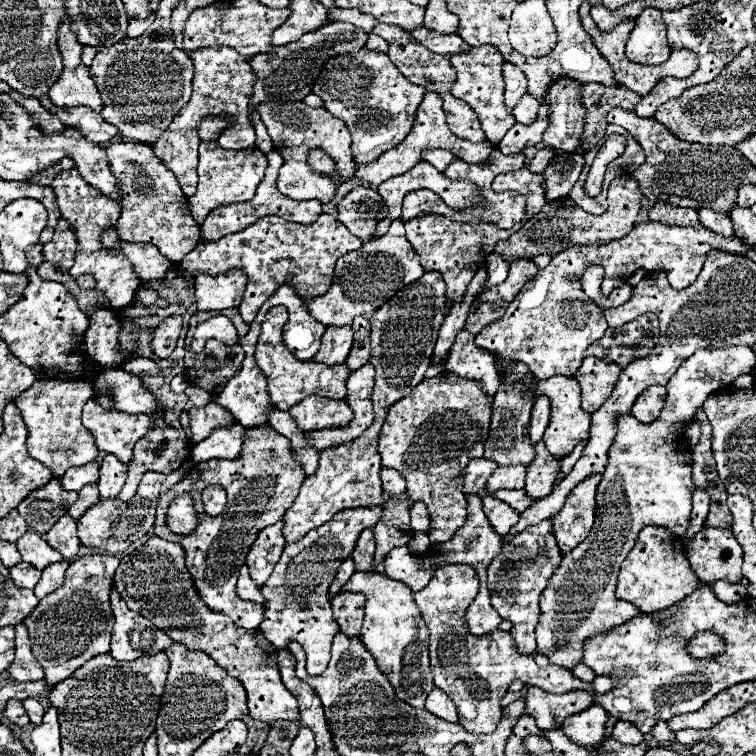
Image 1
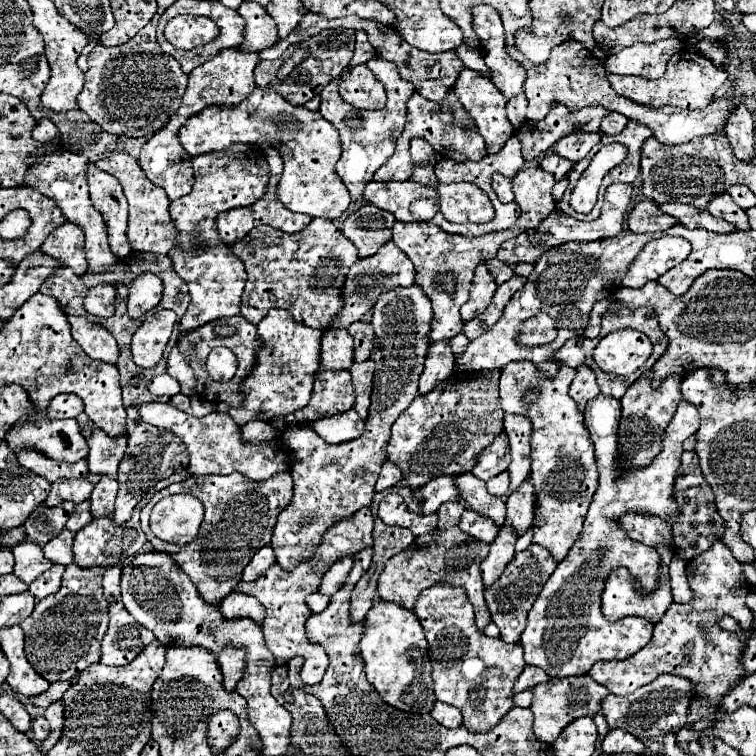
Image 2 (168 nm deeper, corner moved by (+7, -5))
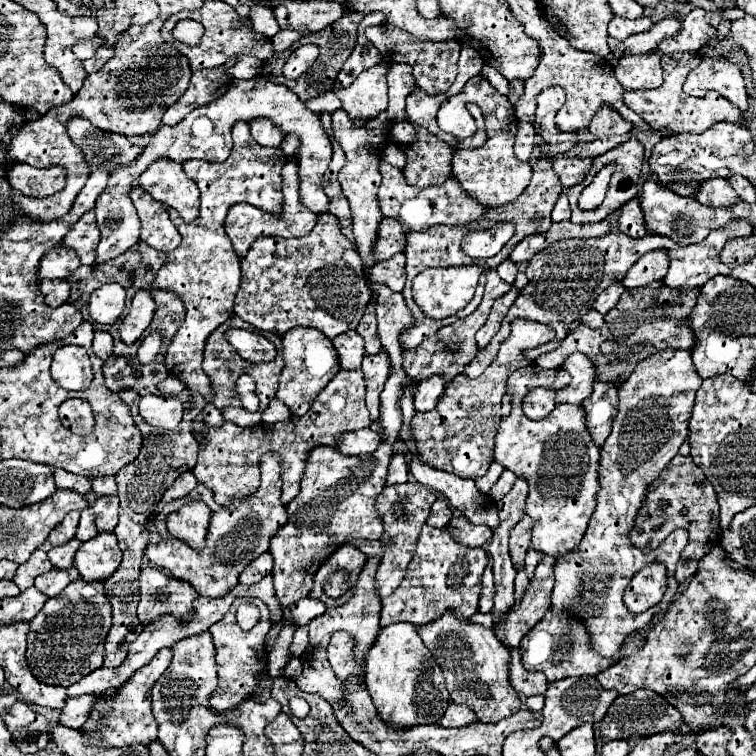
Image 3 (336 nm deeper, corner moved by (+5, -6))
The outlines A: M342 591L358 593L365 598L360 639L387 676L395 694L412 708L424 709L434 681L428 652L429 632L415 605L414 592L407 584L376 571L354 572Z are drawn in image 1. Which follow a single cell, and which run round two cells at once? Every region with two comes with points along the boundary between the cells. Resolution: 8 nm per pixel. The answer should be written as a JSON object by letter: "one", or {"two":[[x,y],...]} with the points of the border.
{"A":"one"}

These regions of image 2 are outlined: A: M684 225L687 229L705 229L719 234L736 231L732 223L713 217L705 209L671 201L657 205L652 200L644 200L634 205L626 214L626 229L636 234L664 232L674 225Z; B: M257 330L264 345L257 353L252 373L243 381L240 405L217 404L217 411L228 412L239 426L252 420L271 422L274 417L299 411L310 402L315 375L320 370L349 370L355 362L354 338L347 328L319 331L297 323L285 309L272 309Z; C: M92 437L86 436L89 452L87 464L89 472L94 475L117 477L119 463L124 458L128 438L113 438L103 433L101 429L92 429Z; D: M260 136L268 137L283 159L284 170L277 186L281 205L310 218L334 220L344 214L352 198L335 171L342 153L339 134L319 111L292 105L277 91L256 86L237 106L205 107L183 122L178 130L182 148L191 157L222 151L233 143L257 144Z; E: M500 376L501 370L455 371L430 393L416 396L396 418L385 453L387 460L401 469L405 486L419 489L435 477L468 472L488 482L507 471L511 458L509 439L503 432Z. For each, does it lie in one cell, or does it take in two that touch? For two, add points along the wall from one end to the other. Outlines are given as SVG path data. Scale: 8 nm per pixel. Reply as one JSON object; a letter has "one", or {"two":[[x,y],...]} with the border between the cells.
{"A":{"two":[[657,205],[663,212],[675,218],[678,223]]},"B":{"two":[[323,332],[320,339],[321,369]]},"C":"one","D":"one","E":{"two":[[503,432],[500,432],[479,454],[471,471]]}}

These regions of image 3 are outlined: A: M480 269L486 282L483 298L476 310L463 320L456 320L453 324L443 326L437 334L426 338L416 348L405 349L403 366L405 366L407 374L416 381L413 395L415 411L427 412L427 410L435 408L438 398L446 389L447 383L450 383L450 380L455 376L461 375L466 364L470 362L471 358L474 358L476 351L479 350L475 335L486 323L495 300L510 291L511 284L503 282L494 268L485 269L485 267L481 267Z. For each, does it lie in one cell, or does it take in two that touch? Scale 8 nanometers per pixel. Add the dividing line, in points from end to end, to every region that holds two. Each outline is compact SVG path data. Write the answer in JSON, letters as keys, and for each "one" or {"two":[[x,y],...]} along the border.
{"A":{"two":[[416,382],[432,373],[438,373],[446,383]]}}

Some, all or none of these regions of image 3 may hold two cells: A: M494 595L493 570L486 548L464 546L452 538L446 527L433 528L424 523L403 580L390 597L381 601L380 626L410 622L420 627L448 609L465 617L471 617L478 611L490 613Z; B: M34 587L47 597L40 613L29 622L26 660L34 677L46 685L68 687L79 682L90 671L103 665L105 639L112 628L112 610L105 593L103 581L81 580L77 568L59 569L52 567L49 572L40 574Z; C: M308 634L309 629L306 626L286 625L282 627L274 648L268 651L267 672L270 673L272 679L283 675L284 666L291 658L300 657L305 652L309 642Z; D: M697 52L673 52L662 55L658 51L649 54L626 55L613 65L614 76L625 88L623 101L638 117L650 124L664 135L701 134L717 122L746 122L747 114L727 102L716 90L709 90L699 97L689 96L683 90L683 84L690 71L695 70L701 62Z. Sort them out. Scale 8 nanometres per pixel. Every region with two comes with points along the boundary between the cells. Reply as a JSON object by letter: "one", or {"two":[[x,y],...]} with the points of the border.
{"A":{"two":[[489,563],[484,568],[480,578],[479,610]]},"B":{"two":[[79,577],[74,579],[58,595],[47,598]]},"C":{"two":[[297,627],[290,637],[288,651],[291,657]]},"D":{"two":[[663,55],[660,58],[662,82],[657,87],[625,89]]}}

